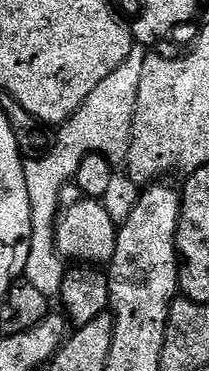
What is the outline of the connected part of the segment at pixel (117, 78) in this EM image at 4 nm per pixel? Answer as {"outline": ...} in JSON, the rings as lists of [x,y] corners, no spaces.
{"outline":[[[131,49],[128,59],[99,83],[96,91],[84,99],[84,103],[73,115],[57,126],[50,142],[50,150],[43,157],[31,157],[24,164],[24,179],[28,183],[28,195],[32,207],[32,243],[28,251],[28,263],[24,279],[32,283],[44,296],[54,299],[62,292],[66,278],[67,262],[58,253],[54,238],[55,218],[58,215],[58,197],[66,185],[75,180],[80,163],[88,155],[106,157],[111,163],[125,162],[132,139],[132,123],[136,115],[136,95],[140,95],[140,78],[144,75],[144,59],[147,50]]]}

